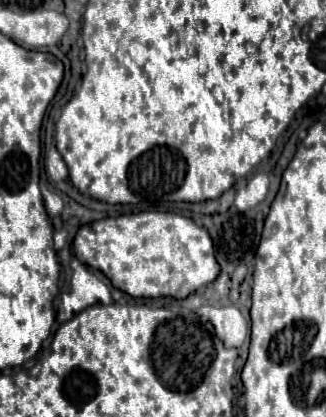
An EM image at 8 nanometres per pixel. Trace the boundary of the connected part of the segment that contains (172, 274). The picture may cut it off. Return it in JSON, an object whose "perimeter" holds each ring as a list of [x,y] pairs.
{"perimeter":[[[143,211],[107,217],[79,227],[73,239],[75,257],[101,271],[113,287],[131,297],[175,297],[185,299],[219,275],[213,241],[205,227],[177,213]]]}

